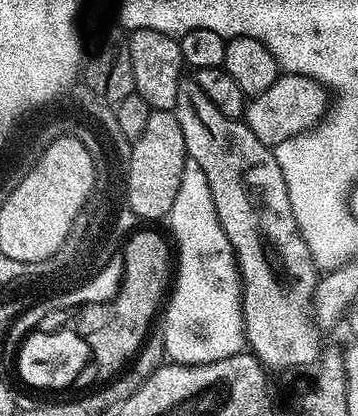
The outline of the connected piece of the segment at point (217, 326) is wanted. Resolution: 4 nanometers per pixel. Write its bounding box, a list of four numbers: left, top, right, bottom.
[162,164,246,366]

